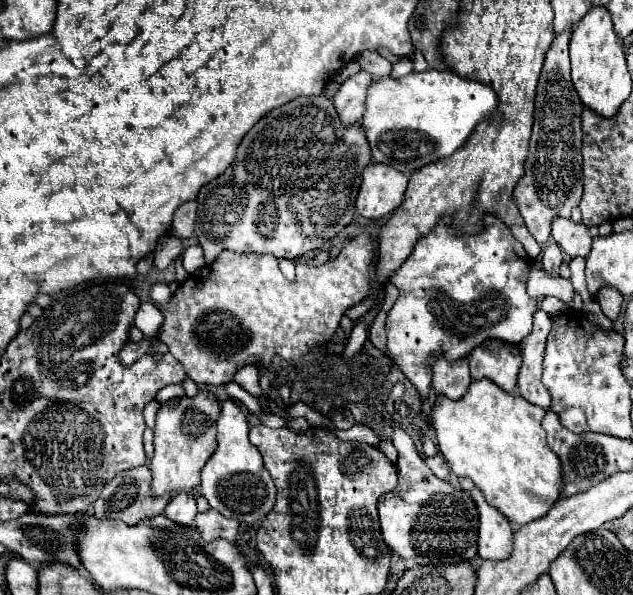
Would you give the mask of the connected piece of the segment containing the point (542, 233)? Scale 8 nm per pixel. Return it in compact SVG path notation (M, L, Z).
M563 31L551 43L545 65L539 77L535 99L535 123L529 143L529 155L525 161L525 175L517 181L513 199L519 213L539 245L547 243L551 235L551 221L555 217L571 217L571 209L579 205L581 183L581 99L571 83L569 75L569 43L571 31Z

